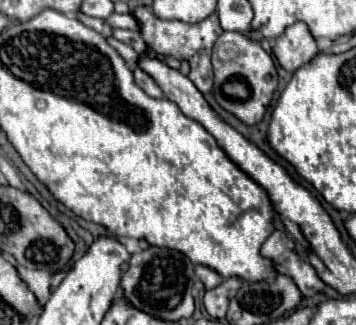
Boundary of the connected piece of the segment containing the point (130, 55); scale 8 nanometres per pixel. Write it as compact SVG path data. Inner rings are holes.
M108 37L108 43L110 43L110 45L112 45L112 47L114 47L114 49L116 49L116 51L118 51L126 61L128 61L128 65L130 65L132 69L136 67L136 57L138 57L138 55L136 55L136 51L134 51L134 49L130 49L128 45L120 43L120 41L118 41L118 39L114 39L114 37Z

